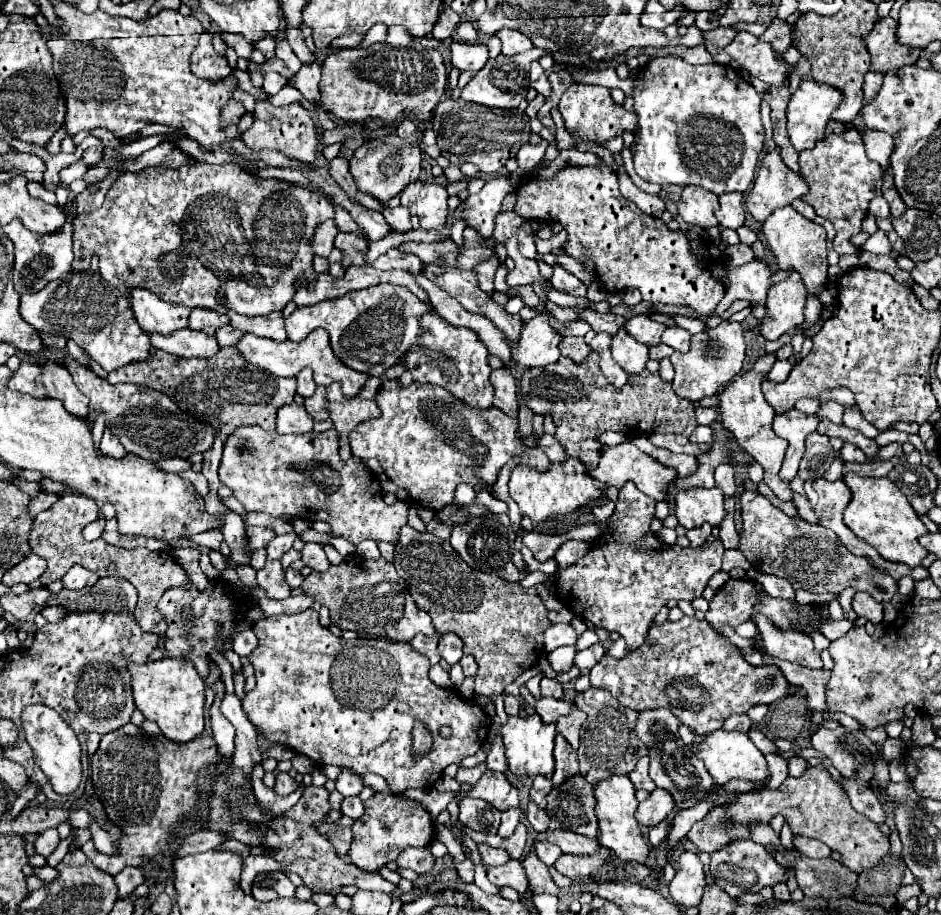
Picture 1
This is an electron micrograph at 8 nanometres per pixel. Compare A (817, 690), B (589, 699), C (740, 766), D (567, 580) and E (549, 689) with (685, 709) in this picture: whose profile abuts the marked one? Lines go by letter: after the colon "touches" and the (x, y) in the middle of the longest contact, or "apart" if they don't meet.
A: touches (782, 672)
B: touches (615, 698)
C: touches (712, 731)
D: touches (644, 641)
E: apart

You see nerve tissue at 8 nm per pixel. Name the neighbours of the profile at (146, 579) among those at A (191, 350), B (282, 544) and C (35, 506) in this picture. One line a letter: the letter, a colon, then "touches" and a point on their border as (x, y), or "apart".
A: apart
B: apart
C: touches (46, 509)

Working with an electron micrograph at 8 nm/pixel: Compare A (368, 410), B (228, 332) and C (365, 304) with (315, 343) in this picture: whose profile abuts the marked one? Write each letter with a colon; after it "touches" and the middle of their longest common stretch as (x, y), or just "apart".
A: touches (341, 390)
B: touches (240, 339)
C: touches (331, 349)

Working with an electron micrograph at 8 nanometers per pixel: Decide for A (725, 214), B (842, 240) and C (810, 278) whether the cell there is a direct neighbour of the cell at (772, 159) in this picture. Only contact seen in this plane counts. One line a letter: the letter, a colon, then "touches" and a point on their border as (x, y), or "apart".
A: touches (744, 204)
B: touches (806, 182)
C: touches (774, 211)

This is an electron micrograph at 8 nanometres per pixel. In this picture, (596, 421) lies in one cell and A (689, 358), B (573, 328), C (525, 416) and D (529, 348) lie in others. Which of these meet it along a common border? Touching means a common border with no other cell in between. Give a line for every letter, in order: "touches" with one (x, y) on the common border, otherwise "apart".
A: touches (681, 397)
B: apart
C: touches (528, 406)
D: touches (545, 365)

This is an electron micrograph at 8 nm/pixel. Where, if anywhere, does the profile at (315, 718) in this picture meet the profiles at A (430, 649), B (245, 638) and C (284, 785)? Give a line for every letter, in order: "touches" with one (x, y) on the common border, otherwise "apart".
A: touches (420, 652)
B: touches (257, 639)
C: apart

